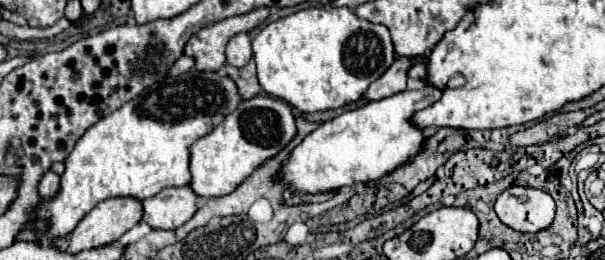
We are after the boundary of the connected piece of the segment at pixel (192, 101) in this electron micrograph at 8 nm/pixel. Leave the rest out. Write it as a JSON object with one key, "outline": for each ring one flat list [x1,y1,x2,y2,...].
{"outline":[[191,69,191,71,187,71,187,73,183,73,183,75,175,77,175,79,165,79,163,83,145,89,139,97,127,101,123,107,119,107,119,109,113,111,111,115,99,119,99,121,97,121,93,127,89,127,89,129,85,131,85,135,77,141,75,149,71,151,71,155,69,155,67,161,65,161,65,167,67,167,67,169,65,169,65,173,61,175,61,191,55,195,55,199,43,201,43,203,31,213,31,219,49,219,49,229,47,229,47,233,43,233,43,231,21,231,17,239,43,239,45,235,49,235,49,237,63,237,63,235,69,235,69,233,77,227,77,223,79,223,97,203,101,203,101,201,105,201,105,199,109,199,109,197,137,197,137,199,147,199,147,197,157,195,157,193,159,193,161,189,165,189,165,187,181,187,181,185,187,185,187,183,191,181,191,173,189,173,189,147,191,147,199,137,211,133,227,115,231,115,231,113,239,107,239,103,241,103,241,95,239,95,239,91,237,91,235,81,233,81,231,77,227,77,227,75,223,77,221,73,215,73,215,71,195,71,195,69]]}

